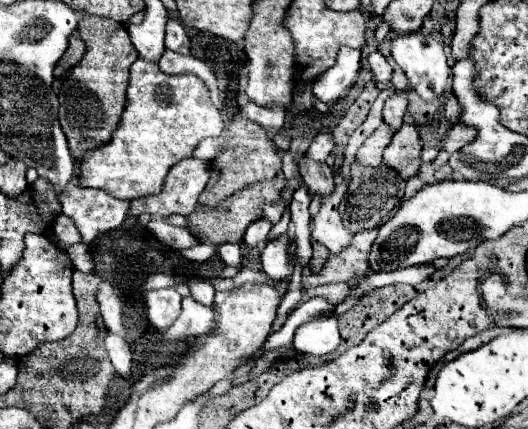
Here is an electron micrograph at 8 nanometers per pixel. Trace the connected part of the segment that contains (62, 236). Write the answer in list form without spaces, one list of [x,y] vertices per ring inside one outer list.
[[[60,214],[60,216],[56,218],[52,230],[54,230],[56,240],[58,240],[62,246],[72,246],[74,242],[80,242],[80,234],[78,234],[74,222],[72,222],[68,216],[64,216],[64,214]]]

